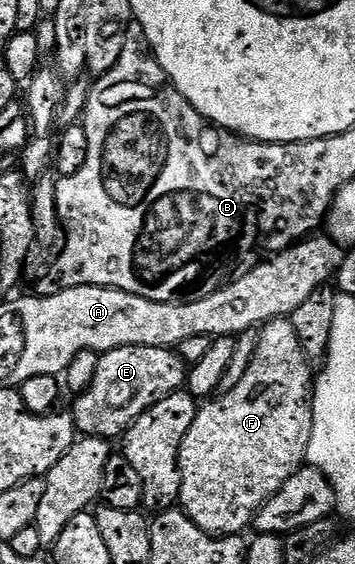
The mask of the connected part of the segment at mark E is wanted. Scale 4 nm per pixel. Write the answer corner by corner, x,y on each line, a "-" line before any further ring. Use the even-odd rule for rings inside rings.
117,347
111,351
103,351
98,356
96,365
96,377
92,377
92,385
77,396
78,399
72,408
74,426
77,434
92,439
104,439
114,441
114,438
125,436
129,429
139,417
156,401
164,401
172,393
183,390
186,385
187,363
182,360
177,350
169,347

